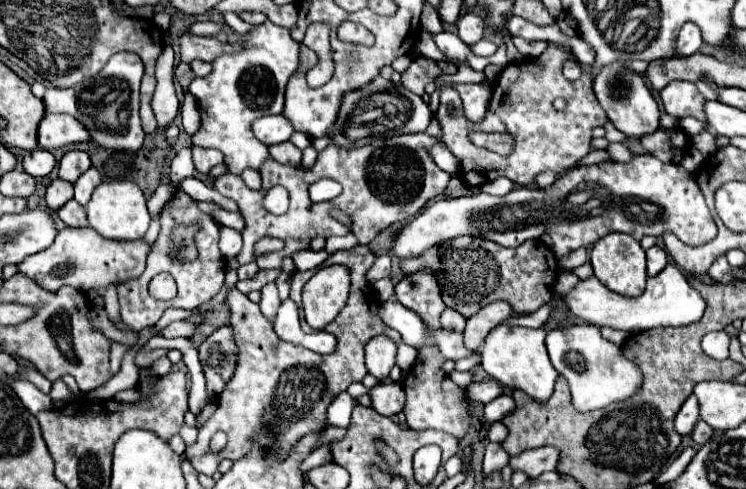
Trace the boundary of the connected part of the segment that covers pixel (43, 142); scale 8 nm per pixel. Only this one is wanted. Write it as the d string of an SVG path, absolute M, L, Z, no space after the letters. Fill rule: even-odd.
M45 114L39 124L39 146L55 150L73 142L91 142L87 128L71 114Z

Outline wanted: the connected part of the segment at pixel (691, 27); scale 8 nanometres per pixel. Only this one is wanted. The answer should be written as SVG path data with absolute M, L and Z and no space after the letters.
M687 22L681 32L679 32L679 38L677 38L677 46L679 46L679 54L681 56L691 56L695 54L703 44L703 38L701 38L701 30L699 26L695 26L693 22Z

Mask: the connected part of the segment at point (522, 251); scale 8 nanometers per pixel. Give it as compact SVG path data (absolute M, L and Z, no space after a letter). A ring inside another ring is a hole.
M463 236L443 242L443 246L435 246L435 250L427 250L423 258L401 262L405 274L413 274L425 266L435 272L445 304L461 312L465 318L471 318L495 300L509 302L517 314L537 312L547 300L551 300L553 284L559 274L555 254L541 240L527 240L519 248L503 248L487 238Z

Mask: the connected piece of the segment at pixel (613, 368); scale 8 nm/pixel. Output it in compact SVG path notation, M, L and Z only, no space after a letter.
M577 324L569 328L557 328L547 332L547 352L553 368L567 378L571 388L573 406L579 412L591 412L605 408L613 402L627 400L641 390L641 370L635 362L627 360L621 346L605 340L597 326Z

